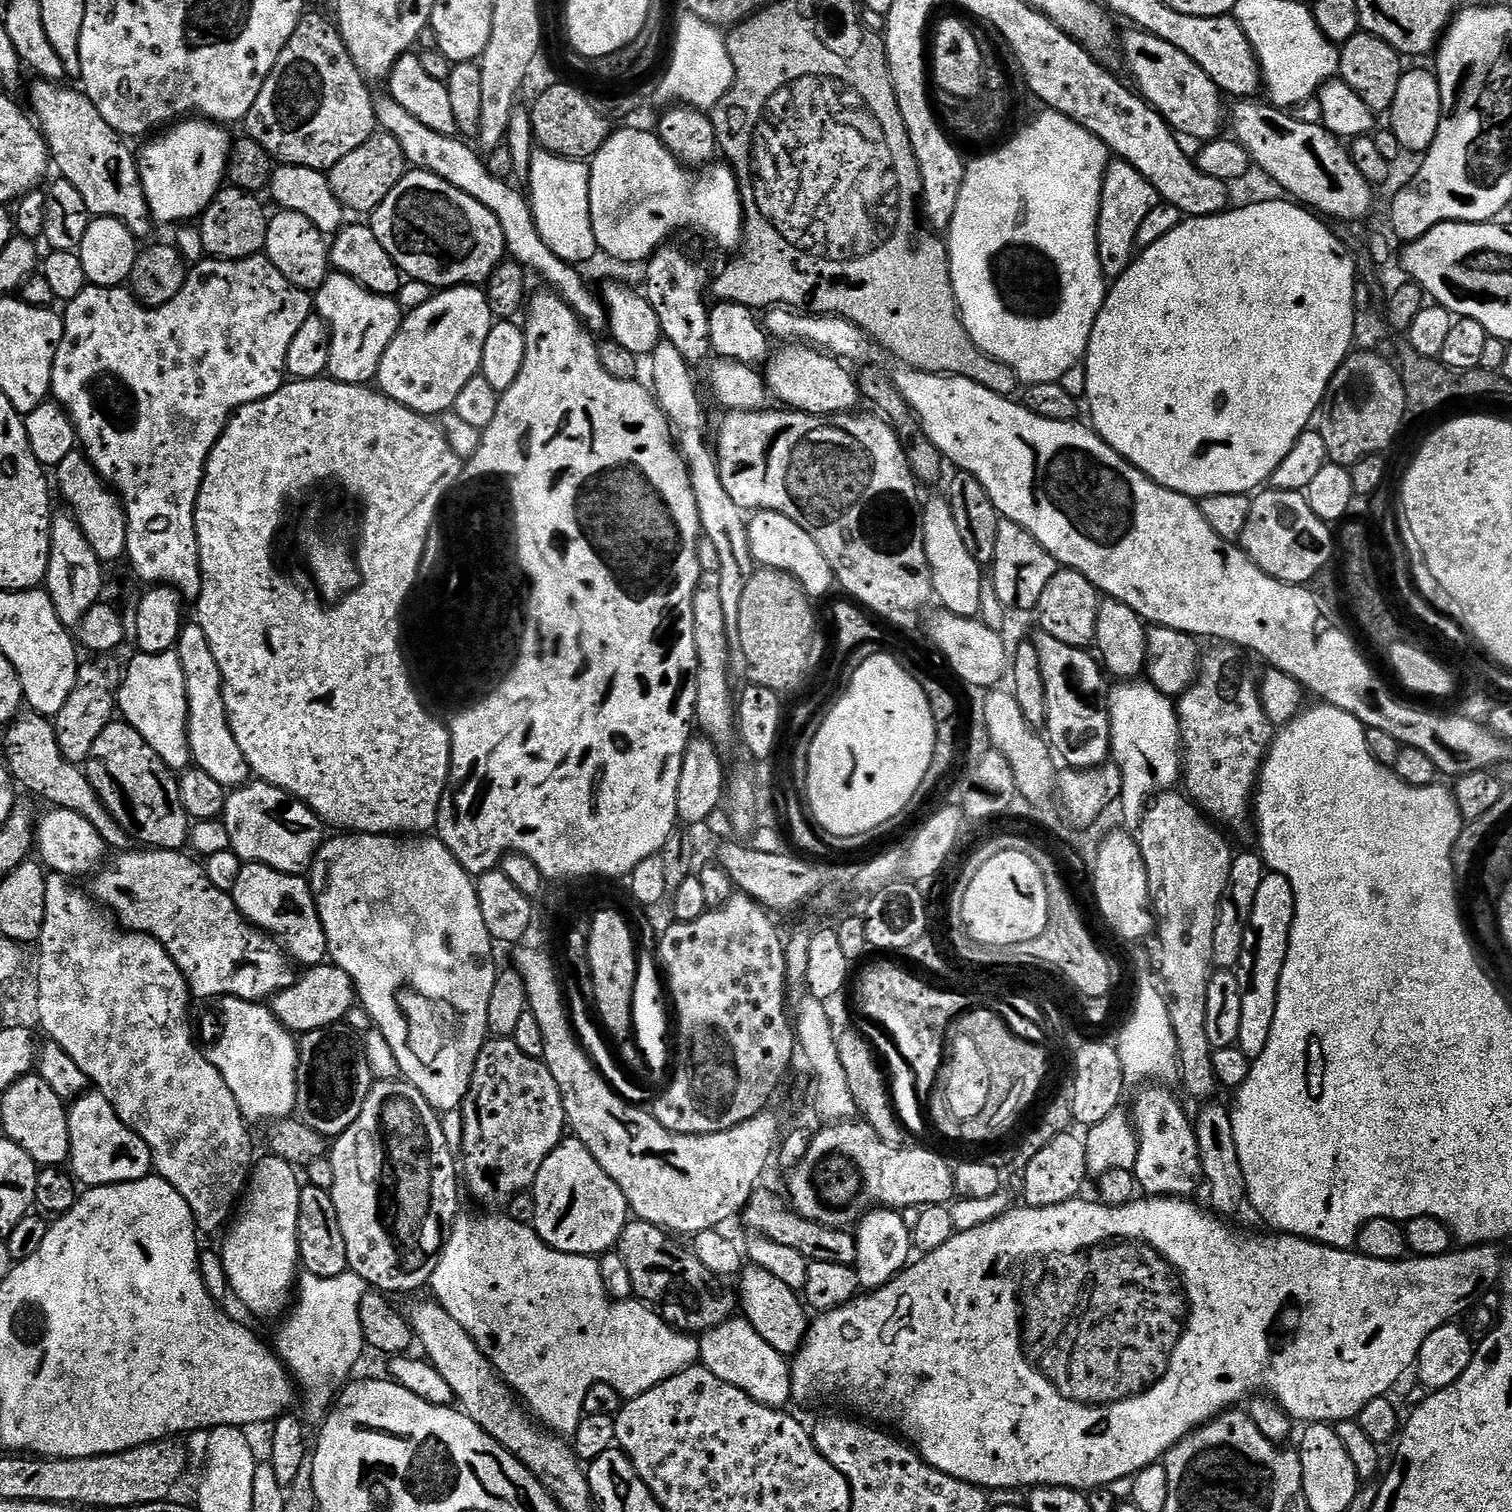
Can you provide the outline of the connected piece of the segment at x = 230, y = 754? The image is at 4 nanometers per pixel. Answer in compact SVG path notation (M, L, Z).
M195 622L185 623L176 639L174 649L178 654L178 662L182 664L182 674L186 680L186 698L188 699L188 745L192 755L192 764L206 770L214 782L221 784L225 790L239 788L249 783L252 768L246 762L246 754L234 742L234 732L230 730L230 722L226 714L222 672L218 670L218 662L206 642L206 634L202 626Z

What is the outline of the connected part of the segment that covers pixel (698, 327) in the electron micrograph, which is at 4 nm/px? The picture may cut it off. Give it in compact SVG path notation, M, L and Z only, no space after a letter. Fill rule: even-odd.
M671 246L660 248L655 255L649 257L644 267L646 267L646 284L643 291L654 312L658 314L661 335L674 344L688 365L696 366L712 352L709 346L708 314L710 310L707 302L705 304L702 300L704 292L706 296L706 280L704 284L701 270L680 249L671 248Z

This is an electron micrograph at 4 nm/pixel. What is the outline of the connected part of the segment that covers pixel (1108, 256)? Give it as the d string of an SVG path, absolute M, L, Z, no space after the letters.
M1113 159L1109 163L1100 195L1100 213L1098 214L1098 258L1105 277L1115 278L1120 276L1134 259L1138 226L1146 219L1146 214L1154 210L1158 197L1154 186L1134 170L1125 160Z

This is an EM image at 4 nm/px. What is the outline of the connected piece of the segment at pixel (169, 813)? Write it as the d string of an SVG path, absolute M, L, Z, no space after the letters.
M123 722L108 724L98 734L98 742L94 742L94 750L90 750L82 768L96 797L137 845L179 852L188 844L190 821L186 806L182 806L179 779L150 750L138 730Z

